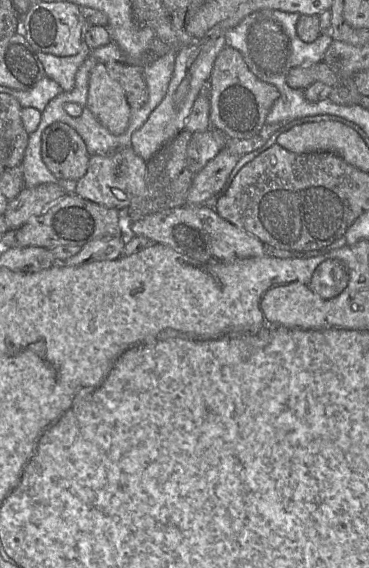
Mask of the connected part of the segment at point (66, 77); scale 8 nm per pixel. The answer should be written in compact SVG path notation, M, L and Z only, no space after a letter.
M83 41L78 54L59 57L48 53L37 52L45 73L55 80L64 91L71 91L75 86L75 77L79 67L90 55L91 49Z

